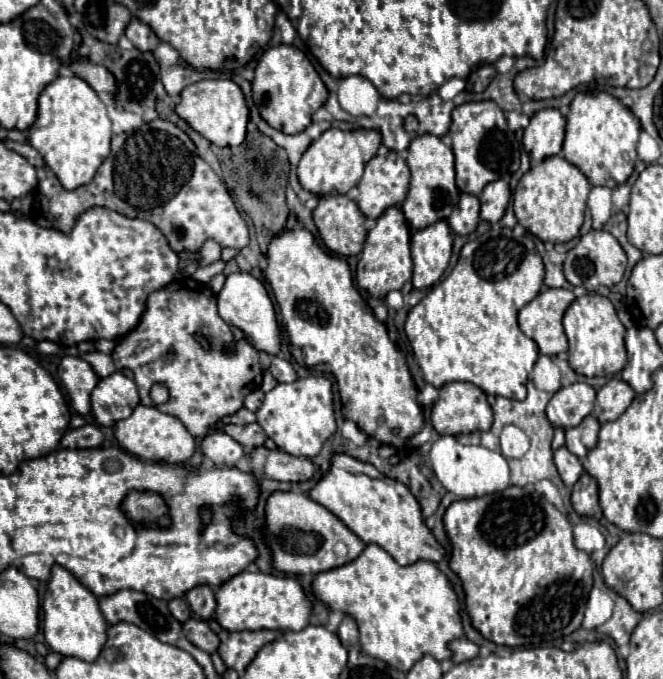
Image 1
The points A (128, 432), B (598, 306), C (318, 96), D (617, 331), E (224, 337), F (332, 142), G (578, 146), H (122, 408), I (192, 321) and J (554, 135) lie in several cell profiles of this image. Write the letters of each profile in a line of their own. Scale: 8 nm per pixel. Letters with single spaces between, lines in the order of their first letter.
A
B D
C
E I
F
G
H
J

